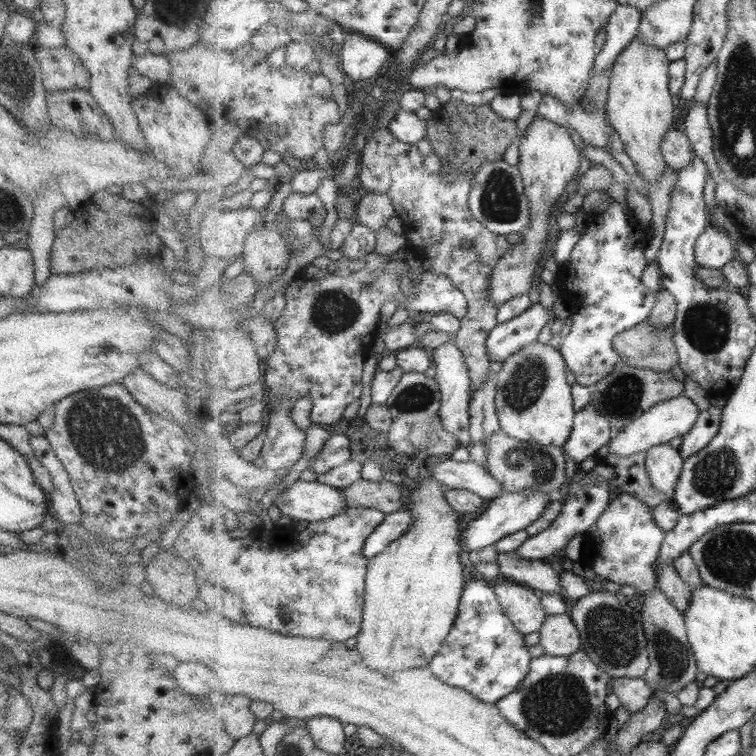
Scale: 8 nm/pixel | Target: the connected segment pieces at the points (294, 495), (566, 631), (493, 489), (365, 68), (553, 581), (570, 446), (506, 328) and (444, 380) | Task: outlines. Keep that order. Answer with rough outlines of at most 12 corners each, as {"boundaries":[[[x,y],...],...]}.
{"boundaries":[[[300,479],[273,506],[294,523],[349,508],[336,487]],[[569,612],[548,615],[540,630],[547,655],[583,650]],[[469,459],[421,464],[446,488],[483,499],[502,496],[489,470]],[[352,31],[339,47],[341,67],[356,82],[373,78],[387,46]],[[499,554],[500,576],[544,594],[563,594],[561,572],[543,561]],[[595,405],[576,413],[563,447],[578,464],[612,441],[612,427]],[[536,302],[488,338],[491,362],[504,362],[535,342],[555,318]],[[455,341],[434,349],[443,427],[470,452],[471,373]]]}

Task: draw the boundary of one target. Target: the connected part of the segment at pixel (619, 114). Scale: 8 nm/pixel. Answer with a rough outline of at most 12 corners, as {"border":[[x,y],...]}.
{"border":[[639,35],[612,68],[606,112],[638,174],[669,168],[670,65]]}

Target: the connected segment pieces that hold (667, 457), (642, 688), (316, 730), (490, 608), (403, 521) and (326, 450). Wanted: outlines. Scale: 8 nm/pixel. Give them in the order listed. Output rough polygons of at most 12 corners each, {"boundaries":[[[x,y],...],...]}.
{"boundaries":[[[668,443],[648,452],[654,488],[675,501],[685,460]],[[617,678],[613,693],[630,714],[644,710],[653,689],[644,678]],[[331,716],[307,720],[317,746],[335,755],[346,747],[344,723]],[[492,581],[465,585],[429,668],[497,703],[533,659]],[[391,512],[365,543],[371,560],[409,533],[413,514]],[[331,433],[320,457],[310,462],[318,475],[344,466],[351,442]]]}

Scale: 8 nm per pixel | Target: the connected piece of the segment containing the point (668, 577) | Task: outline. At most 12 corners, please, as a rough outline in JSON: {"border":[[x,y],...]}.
{"border":[[673,563],[658,572],[658,587],[685,614],[691,585]]}

